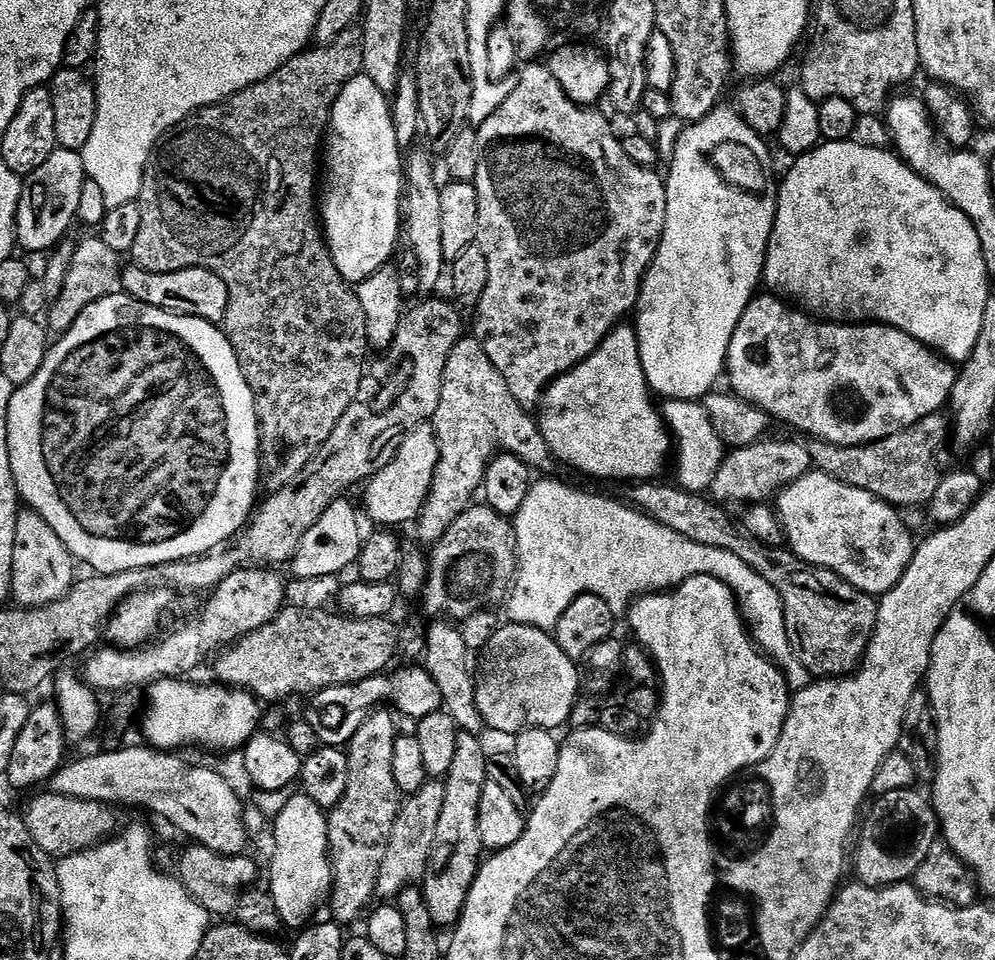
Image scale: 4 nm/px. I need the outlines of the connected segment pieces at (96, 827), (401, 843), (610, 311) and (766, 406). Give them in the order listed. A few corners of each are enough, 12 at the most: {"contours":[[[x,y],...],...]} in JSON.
{"contours":[[[51,790],[22,808],[34,842],[79,857],[117,831],[107,804]],[[443,783],[401,803],[375,895],[391,901],[423,881]],[[532,62],[478,125],[523,408],[633,311],[666,180]],[[757,294],[735,395],[853,448],[941,411],[957,369],[889,324]]]}

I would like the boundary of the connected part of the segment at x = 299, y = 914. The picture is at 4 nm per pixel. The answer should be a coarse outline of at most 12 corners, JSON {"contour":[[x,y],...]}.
{"contour":[[292,794],[271,825],[266,891],[285,929],[329,899],[325,809]]}

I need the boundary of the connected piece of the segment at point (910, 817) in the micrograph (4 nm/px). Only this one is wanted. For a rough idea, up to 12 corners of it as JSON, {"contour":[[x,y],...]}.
{"contour":[[890,790],[856,844],[861,884],[915,877],[938,840],[929,797]]}

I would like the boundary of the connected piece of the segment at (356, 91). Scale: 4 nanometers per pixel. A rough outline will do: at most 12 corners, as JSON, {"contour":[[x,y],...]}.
{"contour":[[344,84],[322,227],[357,286],[397,255],[405,161],[389,97]]}

